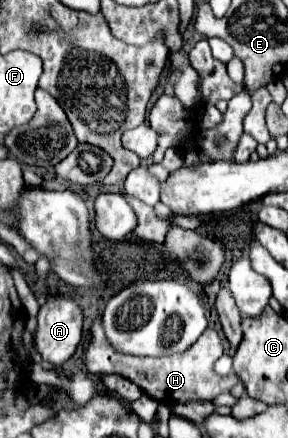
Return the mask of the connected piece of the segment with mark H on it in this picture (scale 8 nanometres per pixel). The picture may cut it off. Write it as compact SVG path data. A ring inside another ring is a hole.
M96 320L92 324L92 342L86 350L86 368L92 374L120 374L128 380L132 380L136 386L140 386L148 396L156 398L162 404L174 404L174 402L188 402L188 400L214 400L218 394L230 392L230 388L238 382L236 376L218 376L212 366L218 360L218 356L224 354L222 340L218 338L216 330L206 328L202 336L196 340L192 348L180 354L170 354L162 358L136 358L114 352L110 348L110 342L102 334L102 324Z

